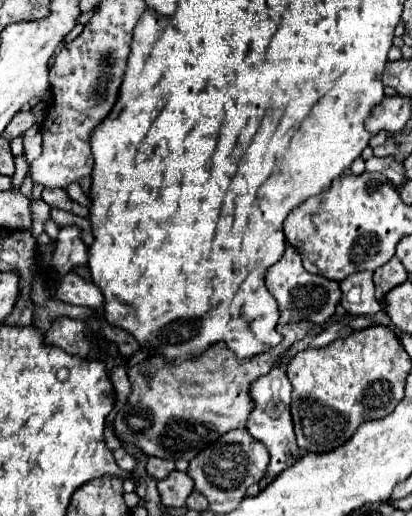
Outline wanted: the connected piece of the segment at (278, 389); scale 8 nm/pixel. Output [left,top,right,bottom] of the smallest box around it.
[247,322,353,488]

